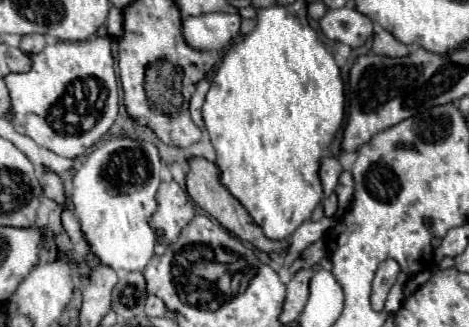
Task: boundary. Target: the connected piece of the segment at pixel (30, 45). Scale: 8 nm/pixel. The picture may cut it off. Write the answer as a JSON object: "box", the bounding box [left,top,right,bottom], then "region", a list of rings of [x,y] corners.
{"box":[20,34,46,56],"region":[[[26,34],[22,36],[22,42],[20,42],[20,50],[26,52],[28,56],[42,52],[44,46],[46,46],[46,38],[42,34]]]}

